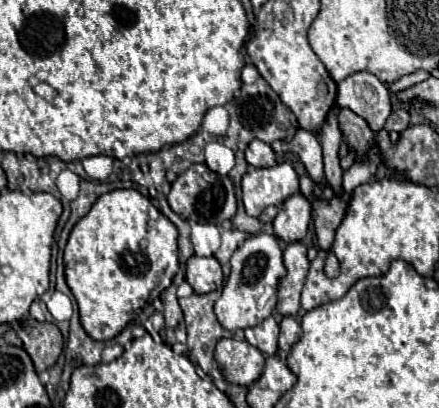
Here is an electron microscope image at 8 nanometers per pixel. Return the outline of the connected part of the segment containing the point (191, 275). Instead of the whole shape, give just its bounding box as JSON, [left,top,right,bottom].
[185,255,223,293]

